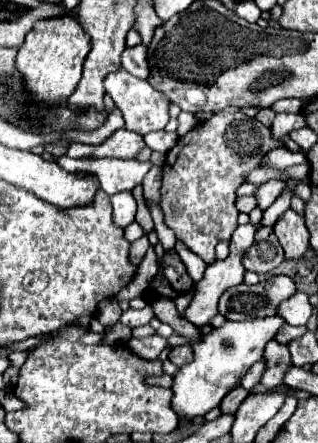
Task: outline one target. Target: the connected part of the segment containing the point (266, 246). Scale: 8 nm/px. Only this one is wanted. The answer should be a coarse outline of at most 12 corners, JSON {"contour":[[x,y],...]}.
{"contour":[[270,226],[256,232],[244,252],[248,272],[272,272],[284,250]]}

